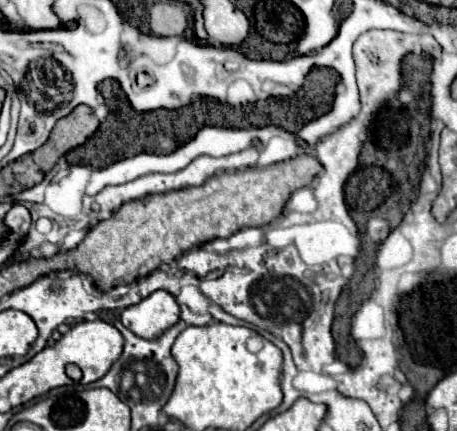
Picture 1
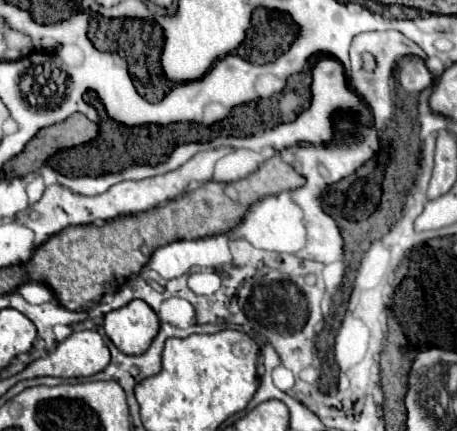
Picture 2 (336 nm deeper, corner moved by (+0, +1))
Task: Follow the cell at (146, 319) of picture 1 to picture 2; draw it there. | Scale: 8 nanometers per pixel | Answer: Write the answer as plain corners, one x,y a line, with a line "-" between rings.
133,299
125,307
109,311
103,321
109,339
119,347
119,351
127,351
127,355
147,351
151,339
159,333
159,327
159,315
141,299

